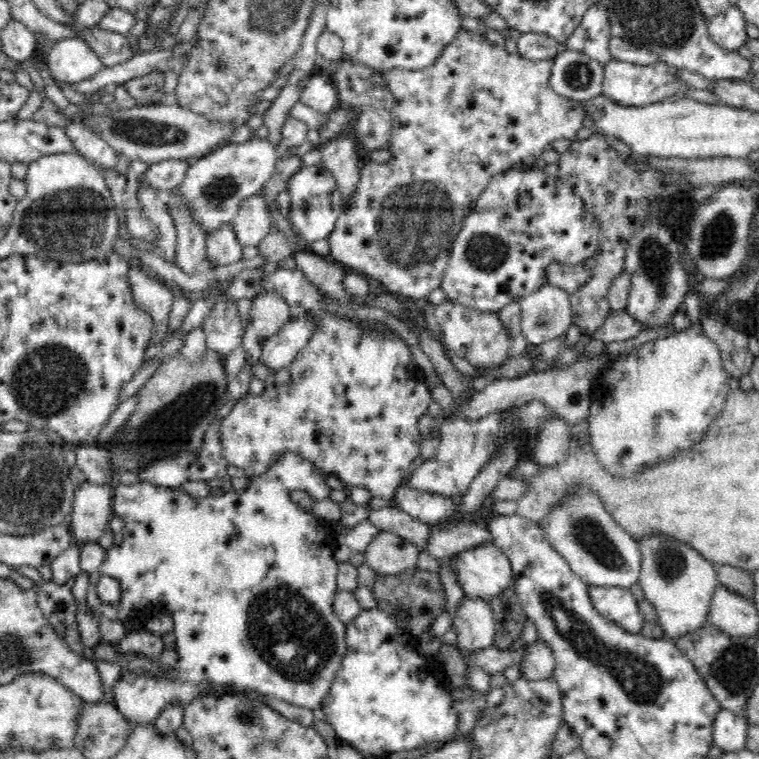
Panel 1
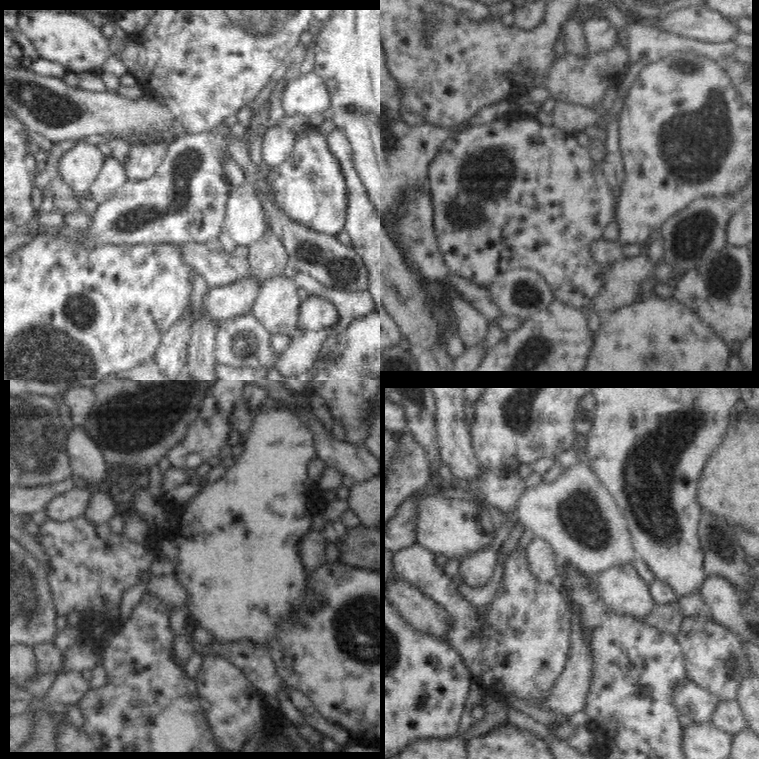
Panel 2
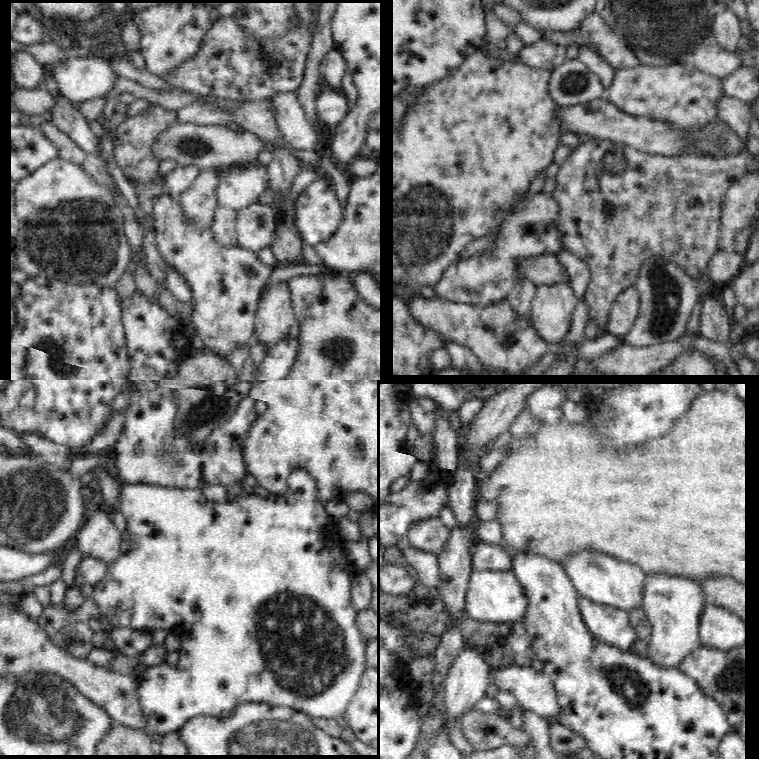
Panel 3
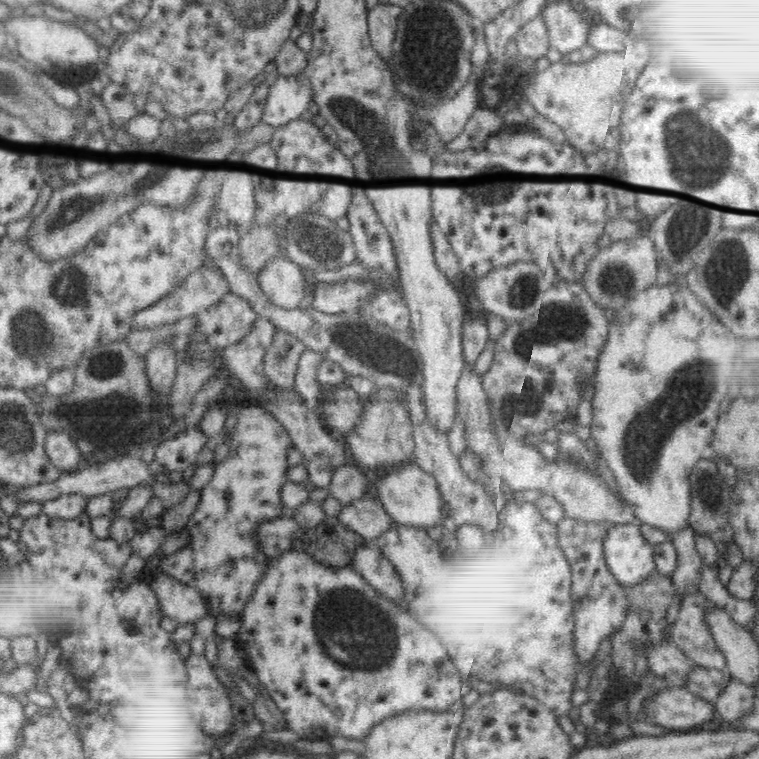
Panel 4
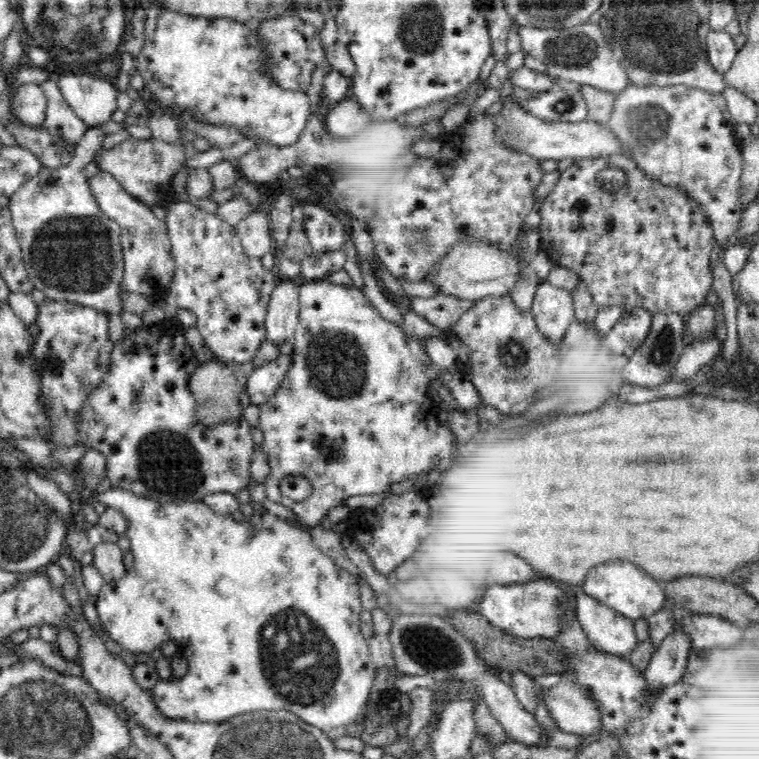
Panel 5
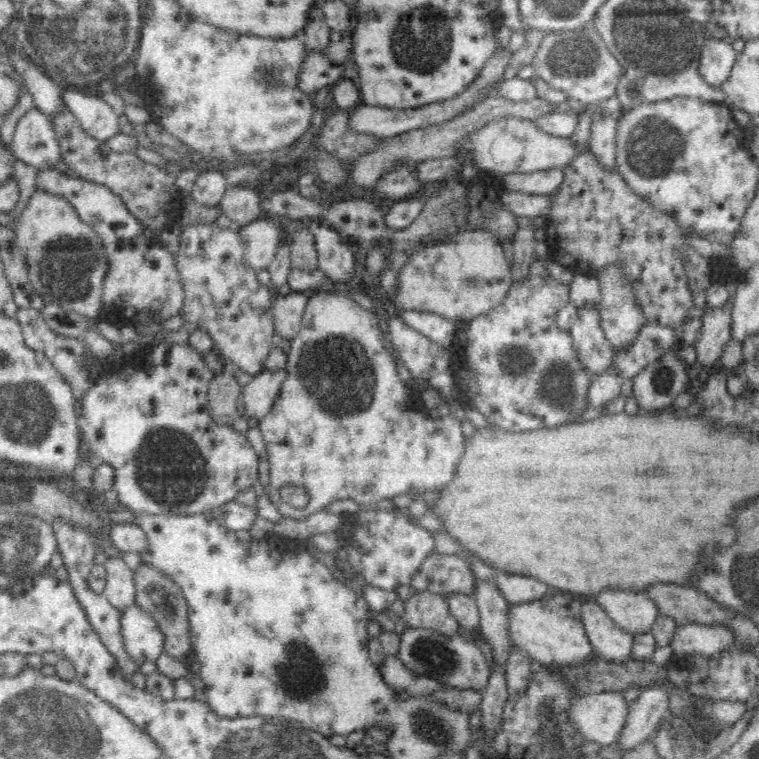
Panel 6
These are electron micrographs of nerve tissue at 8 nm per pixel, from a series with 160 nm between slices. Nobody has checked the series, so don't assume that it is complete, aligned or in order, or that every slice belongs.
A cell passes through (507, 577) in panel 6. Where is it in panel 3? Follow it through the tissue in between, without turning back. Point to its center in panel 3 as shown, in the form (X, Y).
(486, 557)

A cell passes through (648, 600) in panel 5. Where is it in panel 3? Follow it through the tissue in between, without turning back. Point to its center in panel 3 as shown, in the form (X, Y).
(597, 576)

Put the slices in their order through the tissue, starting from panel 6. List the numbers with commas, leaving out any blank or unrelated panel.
6, 5, 3, 1, 2, 4

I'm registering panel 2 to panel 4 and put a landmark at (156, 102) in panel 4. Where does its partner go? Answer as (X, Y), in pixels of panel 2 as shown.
(164, 86)

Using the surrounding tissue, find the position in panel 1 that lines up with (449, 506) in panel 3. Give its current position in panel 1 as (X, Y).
(454, 500)

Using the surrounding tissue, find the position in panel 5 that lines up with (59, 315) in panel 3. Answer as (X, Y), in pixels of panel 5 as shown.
(58, 315)

